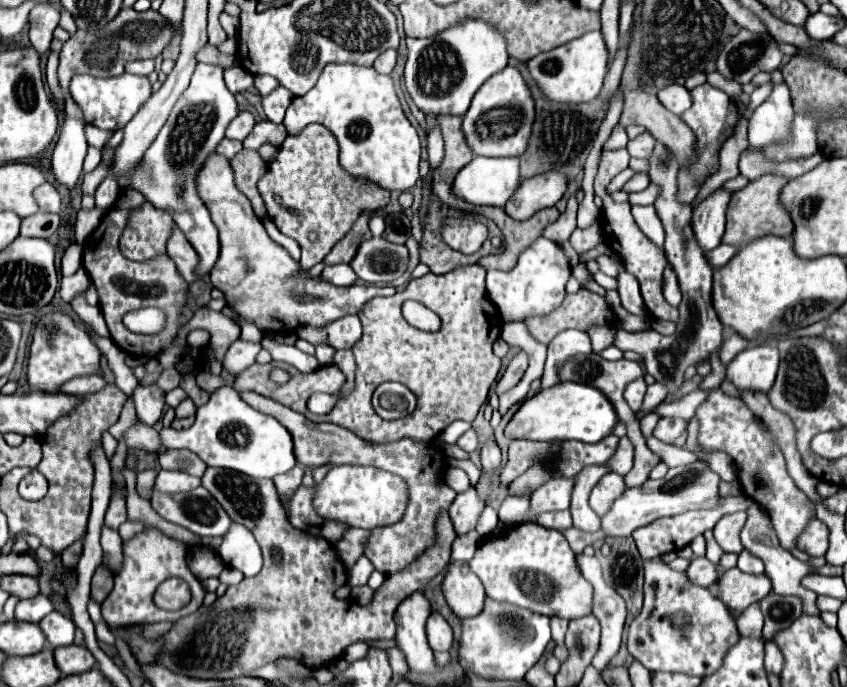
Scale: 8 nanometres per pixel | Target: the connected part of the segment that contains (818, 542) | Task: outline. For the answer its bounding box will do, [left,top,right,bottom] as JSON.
[797,520,829,556]

